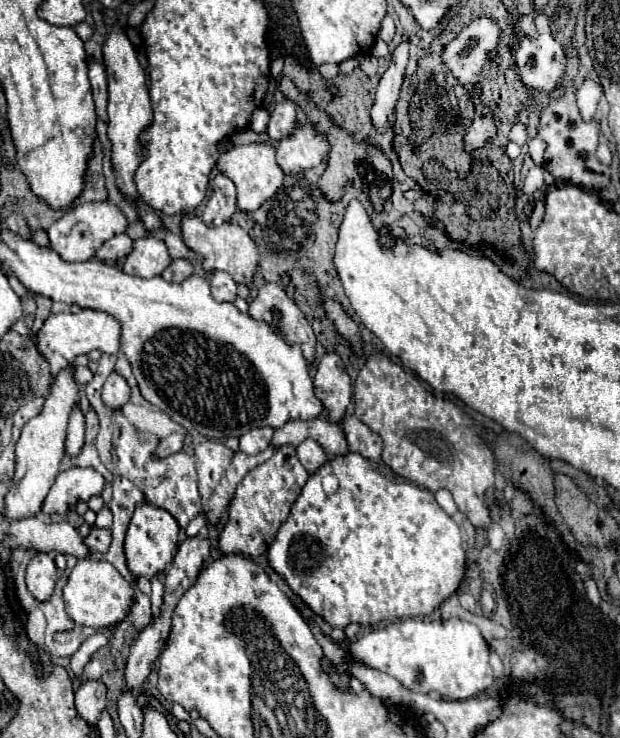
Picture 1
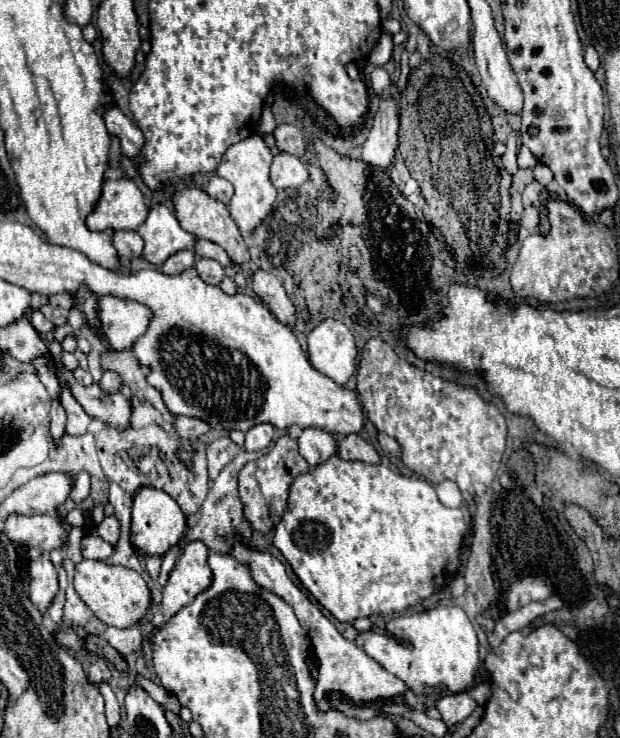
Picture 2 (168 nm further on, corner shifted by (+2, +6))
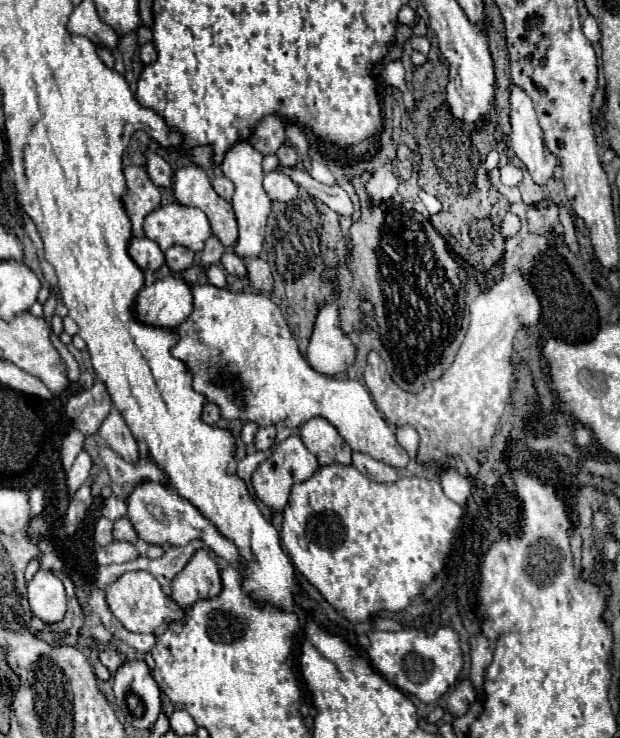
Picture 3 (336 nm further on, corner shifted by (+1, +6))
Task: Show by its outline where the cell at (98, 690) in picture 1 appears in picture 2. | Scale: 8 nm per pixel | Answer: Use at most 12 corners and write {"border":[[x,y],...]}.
{"border":[[103,659],[91,663],[87,679],[89,685],[111,679]]}

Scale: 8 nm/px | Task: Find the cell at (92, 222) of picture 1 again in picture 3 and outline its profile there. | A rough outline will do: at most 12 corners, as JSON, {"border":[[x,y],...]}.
{"border":[[144,165],[124,169],[128,193],[124,205],[134,237],[142,223],[160,205],[160,189]]}

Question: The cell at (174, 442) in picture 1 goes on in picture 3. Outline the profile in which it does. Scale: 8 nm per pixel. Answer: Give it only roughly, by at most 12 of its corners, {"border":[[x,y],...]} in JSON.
{"border":[[204,403],[204,421],[214,425],[220,409],[214,403]]}

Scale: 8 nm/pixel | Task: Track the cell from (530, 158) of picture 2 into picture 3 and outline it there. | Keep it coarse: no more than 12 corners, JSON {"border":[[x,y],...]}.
{"border":[[512,163],[500,169],[500,181],[508,187],[522,181],[524,171]]}

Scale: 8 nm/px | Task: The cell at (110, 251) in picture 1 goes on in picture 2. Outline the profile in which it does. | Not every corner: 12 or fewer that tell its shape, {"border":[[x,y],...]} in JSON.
{"border":[[115,231],[119,257],[141,257],[143,239],[137,231]]}

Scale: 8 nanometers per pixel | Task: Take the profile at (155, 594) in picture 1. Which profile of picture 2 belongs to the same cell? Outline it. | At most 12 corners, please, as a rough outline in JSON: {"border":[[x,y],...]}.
{"border":[[147,557],[145,569],[151,579],[159,581],[161,557]]}

